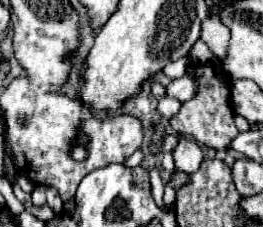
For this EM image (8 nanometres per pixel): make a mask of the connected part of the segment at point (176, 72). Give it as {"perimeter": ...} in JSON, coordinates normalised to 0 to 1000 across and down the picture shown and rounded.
{"perimeter":[[[700,247],[700,256],[684,256],[684,264],[662,264],[662,273],[631,282],[616,317],[624,317],[646,352],[662,352],[662,344],[692,344],[700,317],[707,317],[707,300],[715,300],[715,282],[722,282],[722,264]]]}

